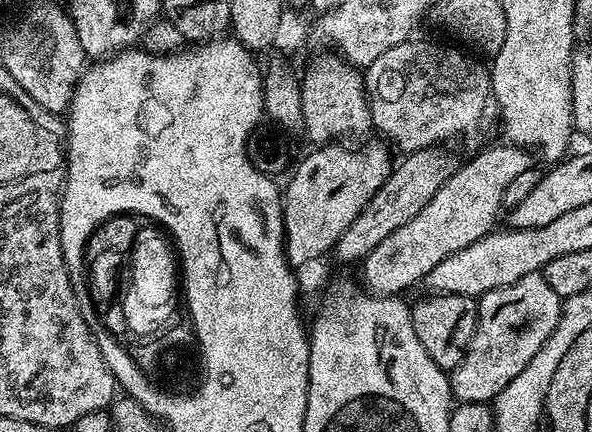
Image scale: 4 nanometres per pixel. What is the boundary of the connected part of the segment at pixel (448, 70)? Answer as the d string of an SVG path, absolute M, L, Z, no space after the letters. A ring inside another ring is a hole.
M408 38L400 42L397 46L393 46L393 50L385 50L385 54L381 54L381 58L377 58L377 62L373 62L367 69L365 69L365 87L367 90L367 105L371 108L371 126L372 129L377 133L378 131L380 132L382 139L386 141L388 145L394 146L396 149L397 147L400 148L400 153L406 154L408 152L415 152L418 148L433 148L436 146L443 146L446 145L448 142L446 140L455 140L458 138L459 135L462 134L462 132L471 132L474 130L475 127L478 126L479 124L479 119L482 118L483 116L483 111L486 110L487 108L487 100L489 104L489 97L491 96L491 74L488 68L488 65L486 63L482 64L481 61L479 60L474 60L479 59L476 58L474 55L471 56L466 56L465 53L462 52L464 49L462 47L459 48L450 48L449 45L447 44L434 44L433 41L431 40L415 40L416 38Z

